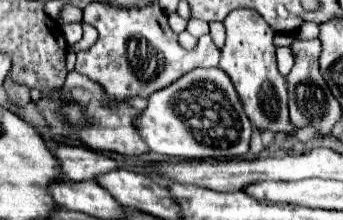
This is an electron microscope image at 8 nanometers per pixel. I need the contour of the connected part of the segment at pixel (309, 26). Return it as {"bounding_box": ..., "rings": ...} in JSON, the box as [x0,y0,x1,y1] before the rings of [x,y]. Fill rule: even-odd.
{"bounding_box":[294,22,318,40],"rings":[[[306,22],[306,24],[302,24],[300,28],[298,28],[298,32],[294,34],[294,38],[296,40],[300,40],[300,38],[304,38],[304,40],[312,40],[312,38],[316,38],[318,36],[318,24],[312,24],[312,22]]]}

